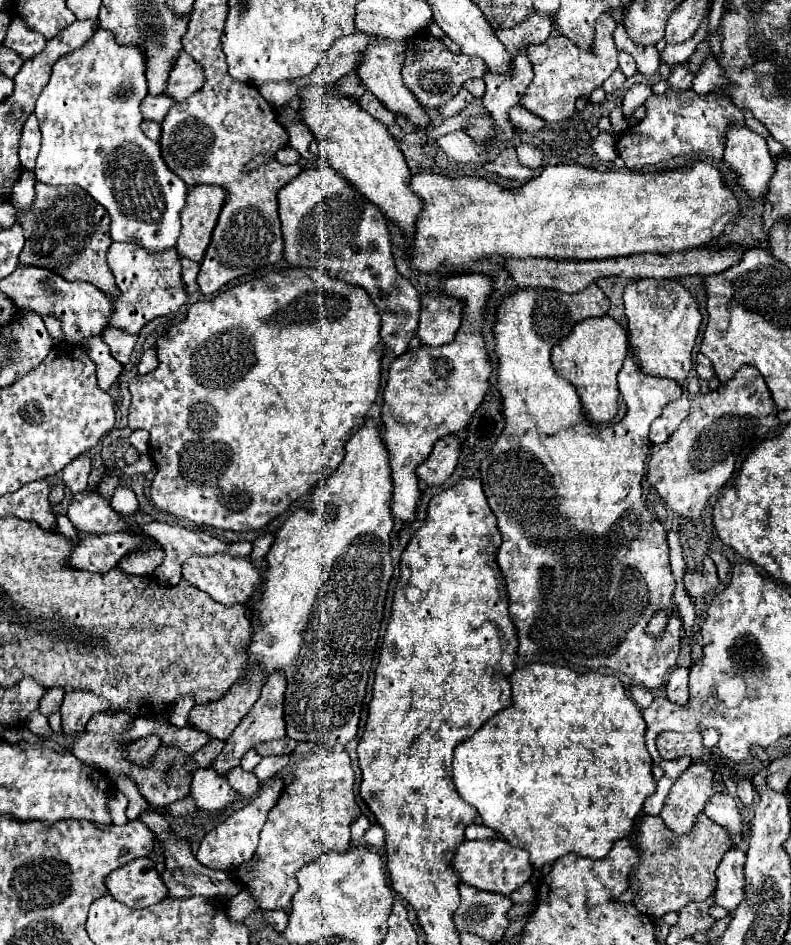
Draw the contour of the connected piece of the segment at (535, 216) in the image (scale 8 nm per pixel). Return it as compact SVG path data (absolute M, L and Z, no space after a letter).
M693 162L685 168L677 170L667 170L661 174L639 174L639 172L597 172L593 168L585 168L579 164L557 164L557 166L547 166L543 172L531 180L531 184L523 184L519 188L503 188L495 182L483 180L483 178L447 178L435 172L417 172L411 176L411 188L413 192L421 198L423 210L417 218L417 232L411 240L413 252L413 264L415 268L423 272L433 272L437 270L443 262L451 266L471 266L473 262L481 260L483 256L513 256L513 258L557 258L557 260L601 260L601 258L619 258L619 256L631 256L631 254L641 254L641 252L659 252L659 254L671 254L671 252L681 252L681 250L691 250L709 244L711 240L717 240L727 224L735 224L737 216L741 214L741 202L735 196L735 192L729 188L729 184L723 180L723 174L707 164L707 162Z

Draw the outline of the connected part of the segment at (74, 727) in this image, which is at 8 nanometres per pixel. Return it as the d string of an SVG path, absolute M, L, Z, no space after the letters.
M87 690L67 692L63 698L63 704L61 704L63 734L83 732L93 714L107 712L109 708L111 708L111 704L103 698L97 698L93 692L87 692Z

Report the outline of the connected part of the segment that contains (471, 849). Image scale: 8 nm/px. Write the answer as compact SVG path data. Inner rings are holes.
M501 838L483 840L483 842L463 840L463 844L459 844L459 850L455 850L451 866L459 872L465 884L475 886L479 890L487 890L487 892L497 892L497 894L513 894L517 888L521 888L529 880L533 872L529 864L529 854L521 848L507 844Z

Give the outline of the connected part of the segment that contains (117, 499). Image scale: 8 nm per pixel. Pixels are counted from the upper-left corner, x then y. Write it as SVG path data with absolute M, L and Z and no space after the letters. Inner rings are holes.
M118 486L114 492L114 495L110 501L111 506L117 512L121 514L127 514L127 516L133 516L137 512L137 498L135 498L135 492L127 486Z

